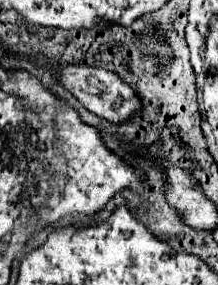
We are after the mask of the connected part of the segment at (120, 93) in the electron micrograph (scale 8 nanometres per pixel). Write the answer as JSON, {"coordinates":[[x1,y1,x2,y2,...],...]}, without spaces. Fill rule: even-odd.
{"coordinates":[[69,67,69,69,63,69,61,73,61,79,59,79,79,101,83,101,83,105,99,115,99,117,105,117,109,121,115,121,115,123,121,123,125,121,131,113,139,111,141,109,141,101,137,99,137,95,133,95,133,89,121,81,117,75,101,69,101,67]]}

